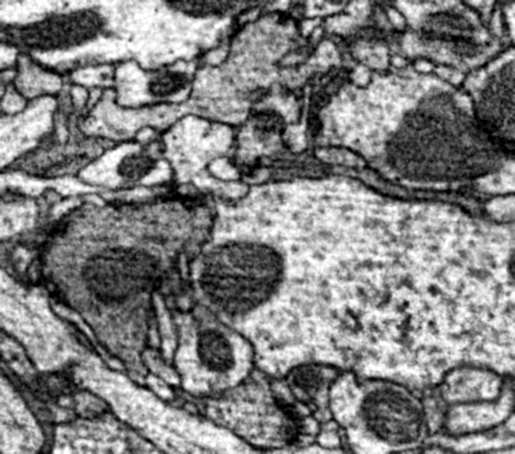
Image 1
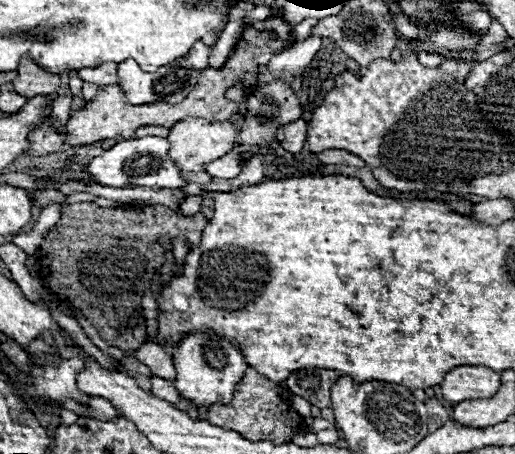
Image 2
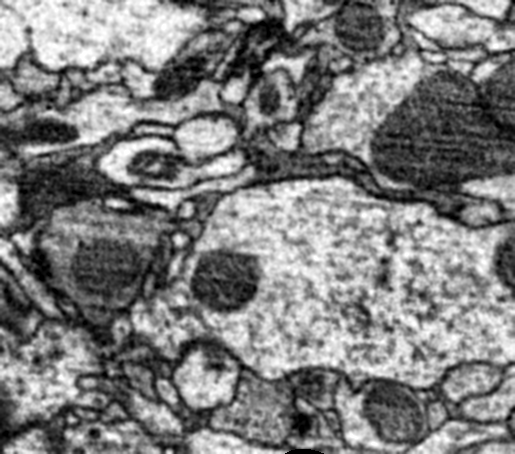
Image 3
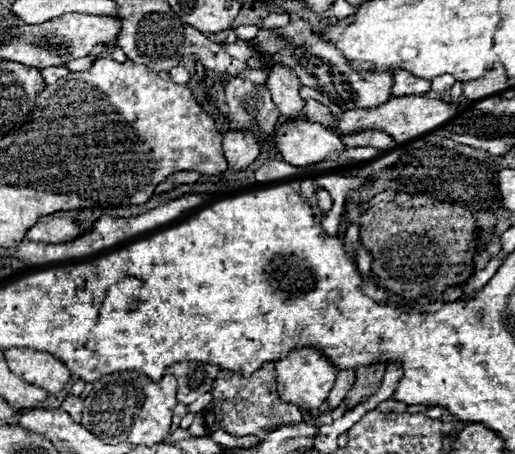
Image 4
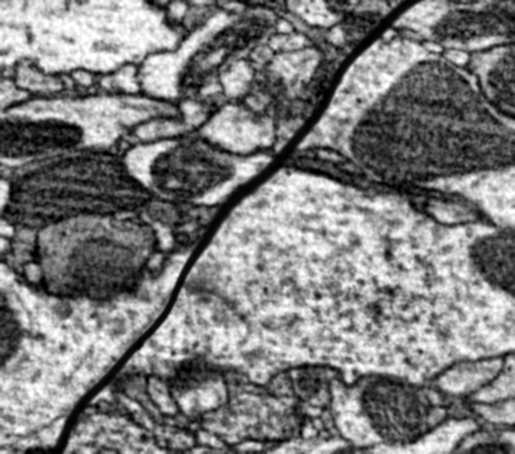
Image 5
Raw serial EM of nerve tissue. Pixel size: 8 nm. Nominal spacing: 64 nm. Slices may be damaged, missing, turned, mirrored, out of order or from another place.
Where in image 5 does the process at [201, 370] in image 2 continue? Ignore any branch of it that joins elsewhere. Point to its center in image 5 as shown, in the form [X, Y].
[203, 392]

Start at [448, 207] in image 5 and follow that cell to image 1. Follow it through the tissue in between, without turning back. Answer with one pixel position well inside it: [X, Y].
[502, 209]

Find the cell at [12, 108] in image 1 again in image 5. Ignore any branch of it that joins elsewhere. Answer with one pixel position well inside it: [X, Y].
[7, 94]

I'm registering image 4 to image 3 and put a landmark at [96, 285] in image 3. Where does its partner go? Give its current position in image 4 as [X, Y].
[415, 279]

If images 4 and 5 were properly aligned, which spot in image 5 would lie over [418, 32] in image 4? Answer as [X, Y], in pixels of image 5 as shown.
[107, 28]

